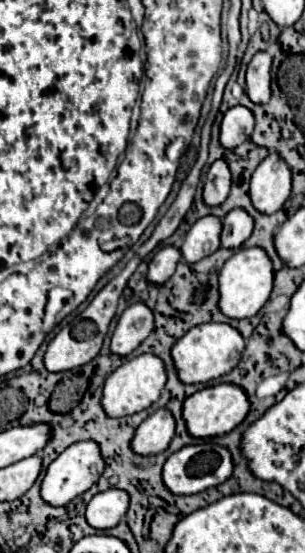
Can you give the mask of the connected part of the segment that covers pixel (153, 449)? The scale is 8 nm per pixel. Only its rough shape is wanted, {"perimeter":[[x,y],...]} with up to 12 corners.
{"perimeter":[[159,408],[137,428],[133,450],[161,454],[175,418]]}

